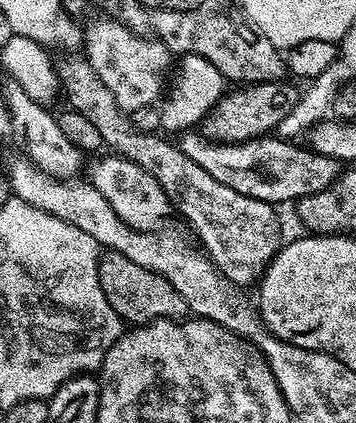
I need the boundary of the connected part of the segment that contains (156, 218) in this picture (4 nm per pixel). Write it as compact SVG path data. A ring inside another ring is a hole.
M95 155L91 159L95 159L91 164L89 161L88 179L90 183L96 186L96 190L100 190L100 194L104 194L104 198L108 198L108 204L116 210L116 214L125 224L130 224L139 232L161 229L162 220L168 219L170 215L173 217L176 209L171 204L168 194L164 194L160 182L156 178L152 178L152 174L148 174L148 170L144 170L144 166L132 162L127 156L102 155Z

